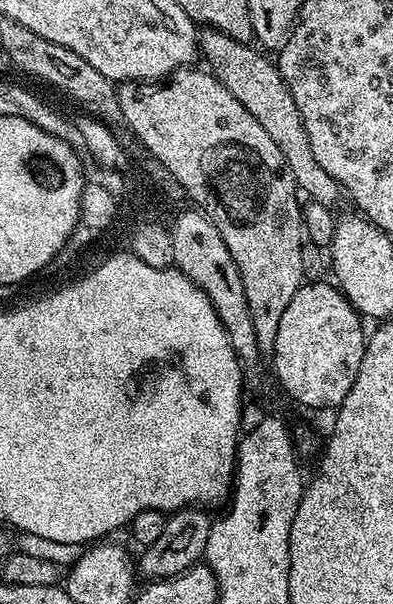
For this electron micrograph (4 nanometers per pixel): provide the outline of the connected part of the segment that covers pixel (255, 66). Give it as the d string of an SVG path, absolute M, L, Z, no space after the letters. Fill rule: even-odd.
M204 29L199 35L200 51L211 61L210 69L215 79L237 96L241 104L269 132L273 144L281 148L281 156L285 156L285 164L289 172L295 177L295 185L310 201L319 202L323 206L334 207L334 202L341 195L341 187L321 164L317 164L317 156L313 156L313 144L309 144L309 136L305 132L305 124L297 106L293 104L293 96L279 74L278 65L266 58L266 53L260 52L254 45L233 40L229 35L222 34L219 30ZM263 53L263 54L258 54ZM304 190L304 191L303 191Z

